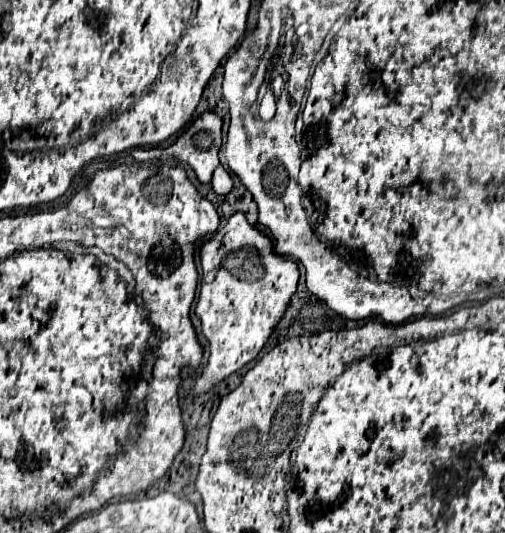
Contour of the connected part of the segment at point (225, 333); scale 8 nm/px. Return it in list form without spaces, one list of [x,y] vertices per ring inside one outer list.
[[[234,213],[230,221],[204,243],[200,259],[202,285],[196,313],[202,321],[202,333],[210,343],[210,357],[192,387],[194,395],[206,393],[214,383],[256,359],[274,325],[280,321],[300,277],[298,265],[274,253],[272,241],[252,227],[244,213]]]

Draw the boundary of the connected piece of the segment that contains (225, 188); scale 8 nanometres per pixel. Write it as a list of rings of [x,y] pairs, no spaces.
[[[218,167],[214,171],[214,177],[212,177],[212,189],[218,193],[218,195],[228,195],[232,191],[234,183],[232,183],[232,177],[230,173],[224,169],[224,167]]]

